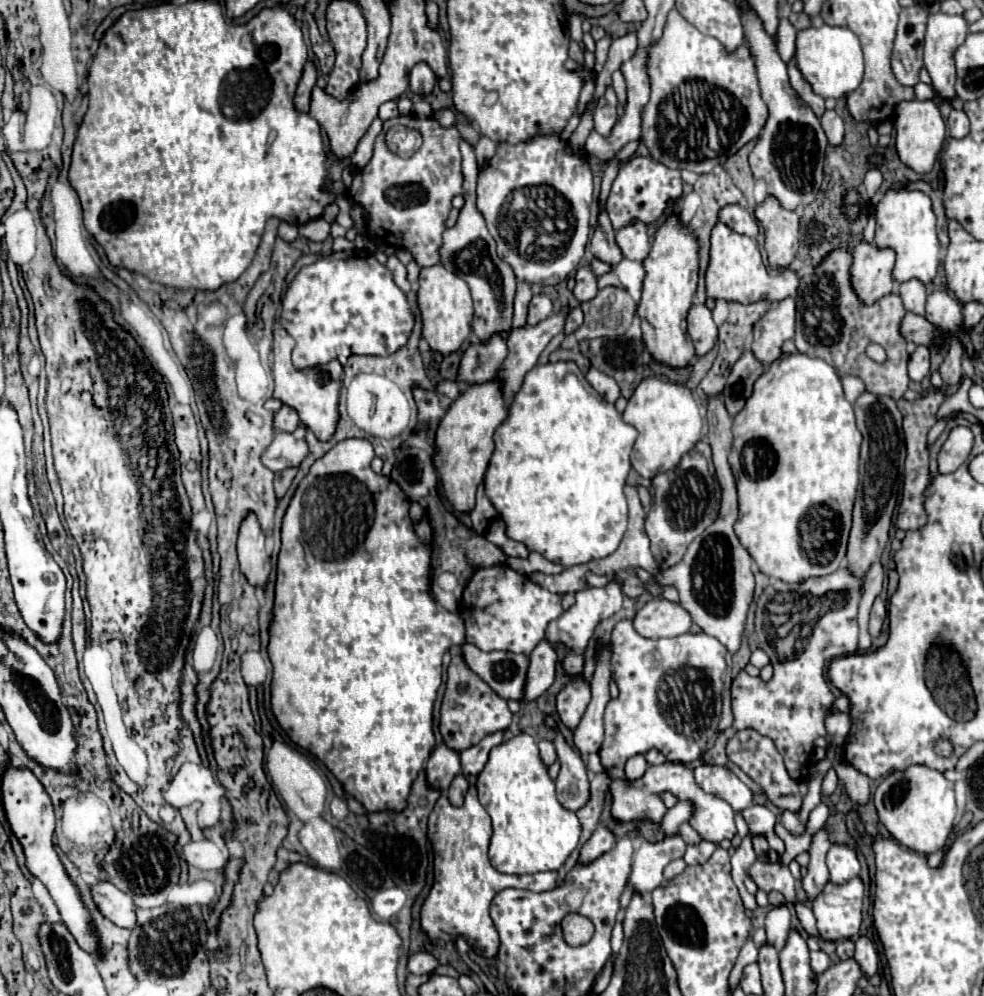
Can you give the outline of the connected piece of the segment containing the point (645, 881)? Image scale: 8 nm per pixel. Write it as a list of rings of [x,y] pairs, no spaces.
[[[679,834],[665,836],[659,842],[649,842],[643,838],[633,856],[629,886],[639,894],[653,892],[657,886],[663,884],[665,866],[671,860],[681,858],[683,852],[685,852],[685,842]]]

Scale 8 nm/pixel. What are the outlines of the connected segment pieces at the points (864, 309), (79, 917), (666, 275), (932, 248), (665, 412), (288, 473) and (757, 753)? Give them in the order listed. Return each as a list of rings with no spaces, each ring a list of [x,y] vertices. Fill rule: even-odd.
[[[841,246],[829,252],[815,268],[811,276],[801,278],[799,288],[797,288],[797,332],[795,332],[795,346],[801,354],[821,358],[827,364],[831,364],[839,376],[859,376],[869,392],[875,394],[887,394],[895,400],[903,398],[903,392],[909,386],[909,374],[907,374],[907,362],[909,354],[905,350],[907,340],[901,336],[901,320],[905,318],[905,306],[901,304],[901,296],[895,292],[879,298],[875,304],[867,306],[859,300],[857,292],[853,290],[851,284],[851,264],[853,264],[853,250],[851,246]],[[869,342],[877,342],[887,350],[887,362],[885,364],[875,364],[867,354],[865,348]]]
[[[9,766],[3,774],[3,788],[1,790],[3,790],[3,808],[7,814],[7,820],[11,824],[13,834],[19,838],[19,842],[25,850],[25,858],[27,858],[25,864],[27,864],[29,872],[47,886],[53,902],[57,904],[57,908],[61,912],[63,924],[75,936],[77,944],[81,948],[85,948],[85,952],[89,952],[93,958],[101,958],[101,938],[99,938],[99,932],[93,924],[93,918],[81,900],[77,884],[73,884],[71,876],[65,872],[65,866],[59,858],[59,854],[55,852],[55,844],[53,844],[55,814],[53,814],[51,800],[45,794],[45,788],[33,776],[33,772]]]
[[[671,214],[655,232],[649,256],[643,260],[645,280],[637,314],[641,318],[643,340],[651,356],[667,366],[687,366],[695,358],[693,340],[687,334],[687,312],[693,306],[699,280],[699,240],[677,214]]]
[[[893,184],[875,208],[877,232],[875,244],[879,248],[893,248],[897,252],[897,262],[893,268],[893,278],[905,282],[917,278],[921,282],[931,282],[939,268],[939,240],[937,240],[937,218],[929,196],[919,190],[909,190],[905,184]]]
[[[653,376],[643,378],[635,388],[623,412],[623,420],[635,426],[639,432],[631,452],[631,464],[645,480],[671,470],[681,456],[701,440],[703,434],[703,416],[697,396],[683,384]]]
[[[285,468],[275,474],[275,494],[279,500],[285,496],[285,492],[289,490],[295,476],[297,476],[297,468]]]
[[[745,728],[735,732],[735,736],[727,742],[727,756],[733,764],[737,764],[753,782],[757,782],[761,786],[761,790],[767,794],[767,798],[781,810],[791,810],[797,812],[801,808],[801,792],[799,792],[799,782],[791,780],[785,764],[781,760],[781,754],[777,752],[773,740],[769,740],[767,736],[761,736],[757,730],[753,728]]]

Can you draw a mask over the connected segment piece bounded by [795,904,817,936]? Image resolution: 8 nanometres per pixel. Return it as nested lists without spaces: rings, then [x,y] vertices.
[[[795,904],[797,908],[797,918],[799,918],[799,924],[801,928],[807,932],[807,934],[817,934],[817,928],[815,928],[815,916],[811,912],[807,912],[807,908],[803,904]]]

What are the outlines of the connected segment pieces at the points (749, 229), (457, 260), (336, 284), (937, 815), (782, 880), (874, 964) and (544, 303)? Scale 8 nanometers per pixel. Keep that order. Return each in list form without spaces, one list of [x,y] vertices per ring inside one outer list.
[[[731,204],[731,206],[725,206],[721,212],[721,222],[725,222],[731,230],[739,232],[739,234],[745,234],[749,238],[757,238],[759,236],[759,226],[757,226],[757,220],[751,218],[749,210],[745,210],[743,206],[737,206],[737,204]]]
[[[461,138],[461,156],[463,156],[463,176],[465,176],[465,206],[459,214],[459,220],[453,228],[447,228],[443,232],[443,248],[441,248],[441,264],[461,276],[473,294],[475,302],[475,316],[473,316],[473,332],[477,338],[489,338],[495,332],[509,330],[511,328],[511,316],[513,316],[513,296],[515,296],[515,284],[517,278],[513,274],[513,268],[509,268],[507,262],[503,262],[495,252],[495,240],[489,234],[483,216],[479,214],[475,206],[475,184],[477,184],[477,162],[473,146]]]
[[[349,250],[349,252],[331,252],[329,256],[319,258],[317,262],[303,266],[295,280],[289,284],[283,298],[283,328],[293,336],[293,364],[297,368],[309,368],[327,364],[333,358],[345,360],[351,354],[365,356],[391,356],[409,342],[409,336],[415,326],[415,314],[407,302],[407,296],[397,288],[391,270],[385,264],[379,264],[377,258],[367,250]]]
[[[911,766],[903,772],[891,772],[877,786],[873,802],[879,820],[889,834],[905,848],[925,856],[939,852],[947,844],[953,830],[953,820],[957,816],[953,782],[945,780],[941,772],[927,766]]]
[[[755,860],[751,864],[751,868],[747,870],[747,874],[753,878],[753,882],[769,892],[769,890],[777,890],[785,896],[787,902],[795,902],[795,890],[793,890],[793,882],[795,878],[791,876],[789,868],[783,868],[779,864],[767,864],[761,860]]]
[[[857,938],[855,940],[855,960],[857,964],[861,964],[861,972],[871,978],[873,974],[877,974],[879,968],[879,954],[875,950],[875,944],[869,938]]]
[[[543,294],[533,296],[533,300],[531,300],[531,304],[529,304],[527,324],[529,324],[529,326],[535,326],[535,324],[539,324],[541,320],[545,320],[551,312],[553,312],[553,302],[551,302],[547,296],[543,296]]]

